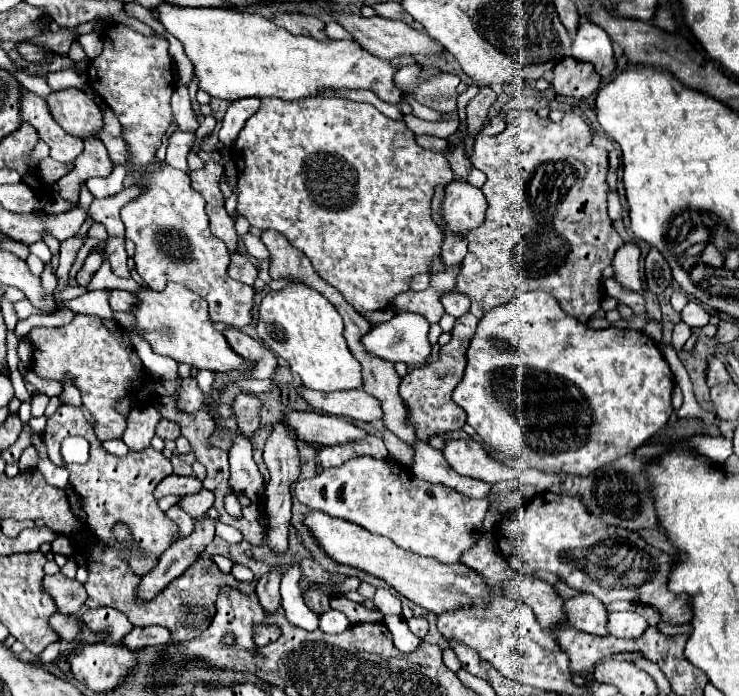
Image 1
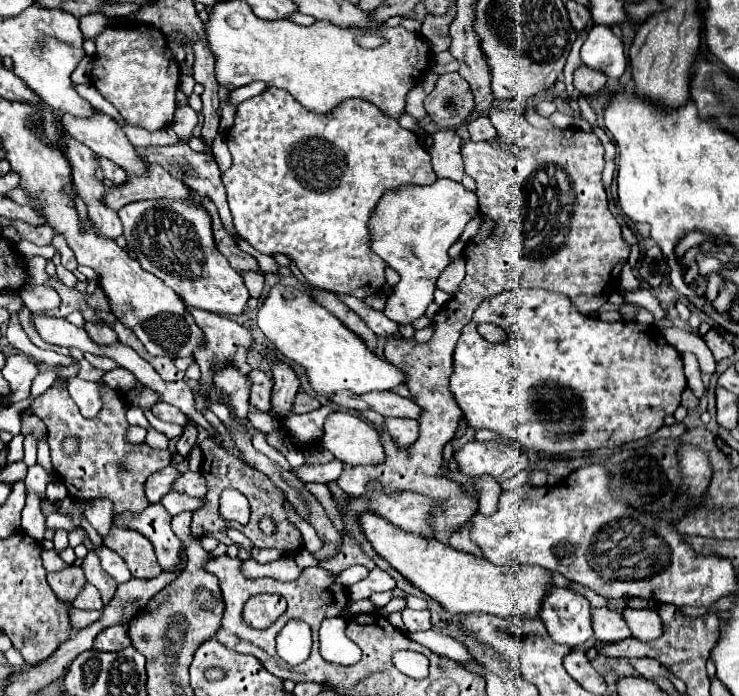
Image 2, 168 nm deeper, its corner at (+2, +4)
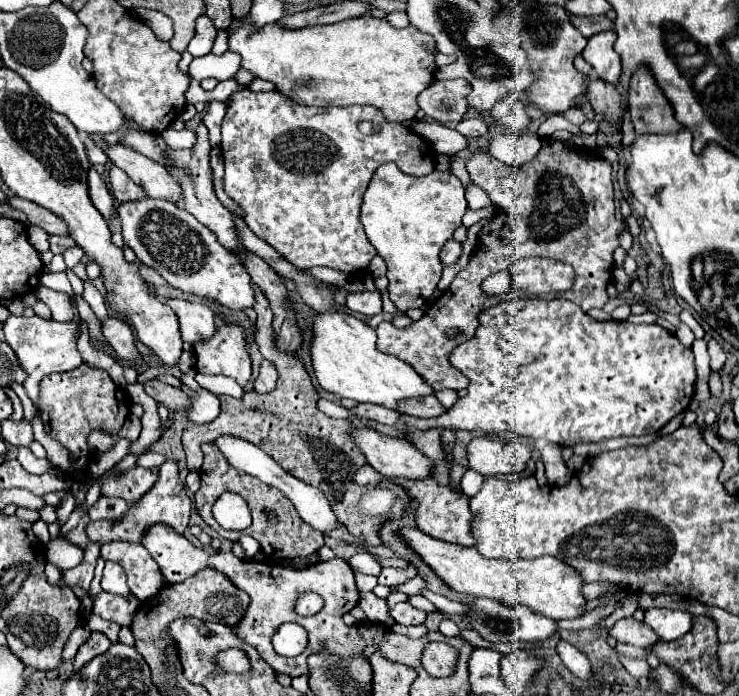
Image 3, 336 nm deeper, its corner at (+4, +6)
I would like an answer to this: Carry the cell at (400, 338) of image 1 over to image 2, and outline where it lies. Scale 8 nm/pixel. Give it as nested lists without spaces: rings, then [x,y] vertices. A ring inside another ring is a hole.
[[[437,178],[429,186],[405,184],[397,190],[387,190],[381,196],[369,218],[371,250],[401,276],[401,280],[393,286],[393,294],[387,298],[387,318],[397,324],[411,324],[415,318],[425,314],[427,306],[433,302],[437,278],[451,262],[447,250],[459,240],[467,222],[477,214],[477,196],[461,182],[445,178]]]

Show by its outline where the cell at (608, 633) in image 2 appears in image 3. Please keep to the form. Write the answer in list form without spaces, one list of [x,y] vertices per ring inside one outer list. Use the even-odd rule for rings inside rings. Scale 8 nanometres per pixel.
[[[633,616],[617,620],[613,624],[609,636],[613,636],[617,642],[625,642],[631,646],[641,646],[641,648],[649,648],[657,642],[655,632],[647,624],[635,620]]]

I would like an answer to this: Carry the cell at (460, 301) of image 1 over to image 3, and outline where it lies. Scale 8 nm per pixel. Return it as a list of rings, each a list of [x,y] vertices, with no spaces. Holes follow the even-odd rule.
[[[449,240],[445,246],[443,246],[443,252],[440,253],[441,262],[443,266],[453,266],[453,262],[457,262],[457,258],[462,253],[462,245],[455,240]]]

